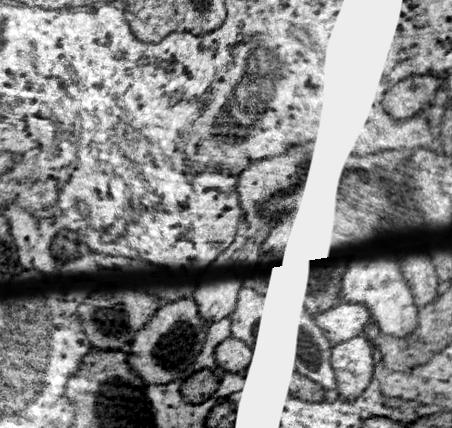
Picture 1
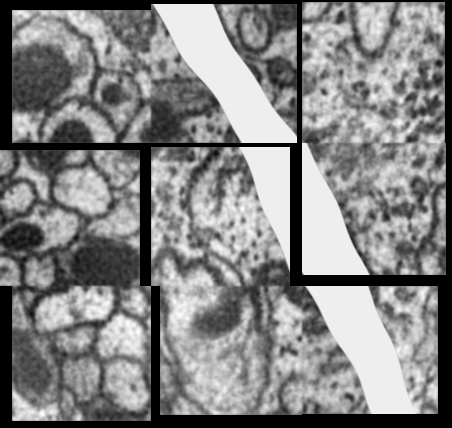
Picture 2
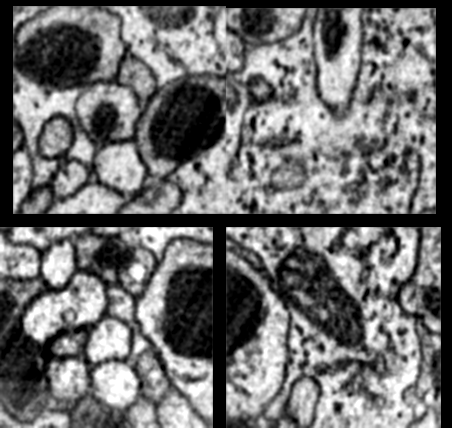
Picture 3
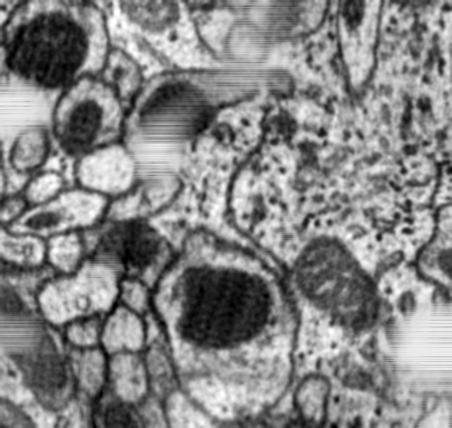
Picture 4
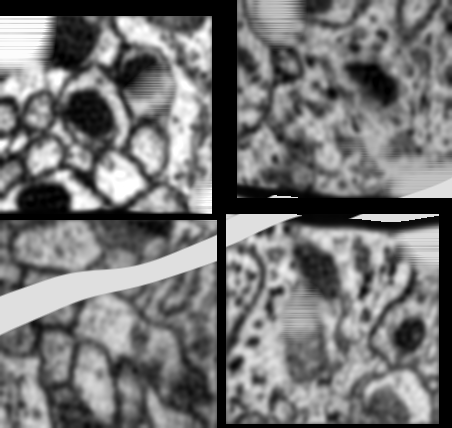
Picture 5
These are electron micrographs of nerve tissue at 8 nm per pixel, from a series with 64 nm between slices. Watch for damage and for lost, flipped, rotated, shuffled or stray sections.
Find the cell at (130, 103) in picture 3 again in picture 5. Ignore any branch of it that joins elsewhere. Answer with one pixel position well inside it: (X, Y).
(97, 112)

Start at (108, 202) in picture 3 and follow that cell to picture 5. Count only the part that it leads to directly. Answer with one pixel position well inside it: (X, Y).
(65, 198)

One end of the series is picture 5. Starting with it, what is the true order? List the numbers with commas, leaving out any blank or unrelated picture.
5, 1, 2, 4, 3

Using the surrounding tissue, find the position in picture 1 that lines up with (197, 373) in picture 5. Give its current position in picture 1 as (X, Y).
(388, 191)

